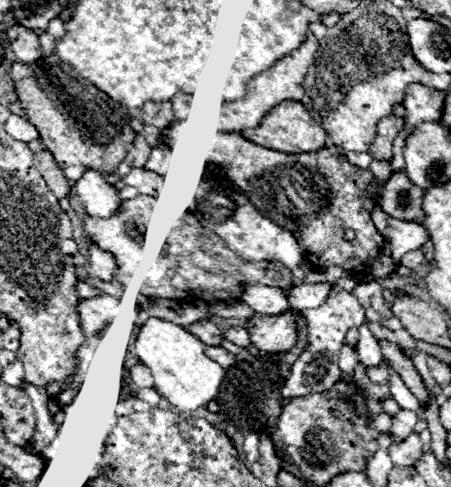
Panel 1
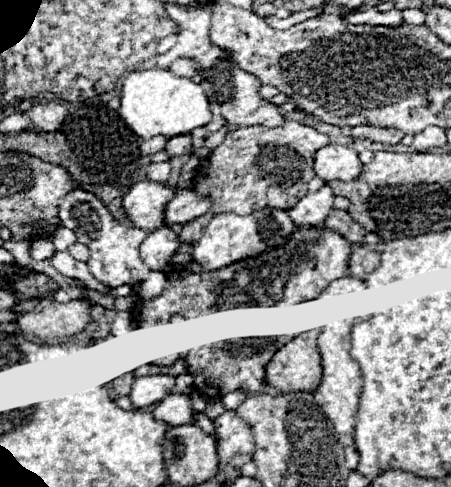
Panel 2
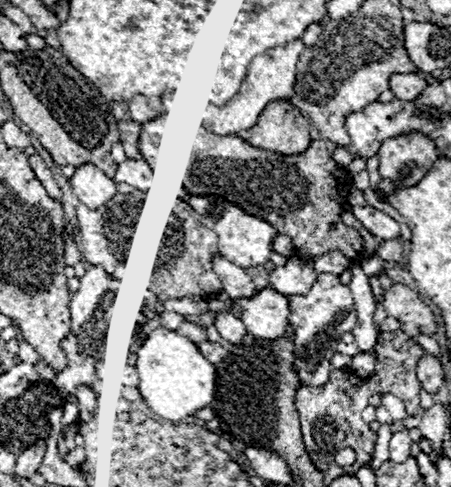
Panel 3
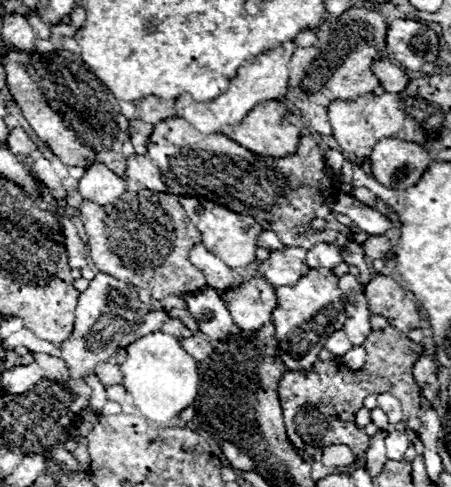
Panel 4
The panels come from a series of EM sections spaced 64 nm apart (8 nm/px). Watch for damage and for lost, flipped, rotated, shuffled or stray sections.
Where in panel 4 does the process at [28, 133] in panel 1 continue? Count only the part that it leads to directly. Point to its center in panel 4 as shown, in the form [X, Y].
[20, 142]

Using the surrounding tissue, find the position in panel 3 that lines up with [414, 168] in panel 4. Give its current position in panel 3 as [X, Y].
[416, 169]

